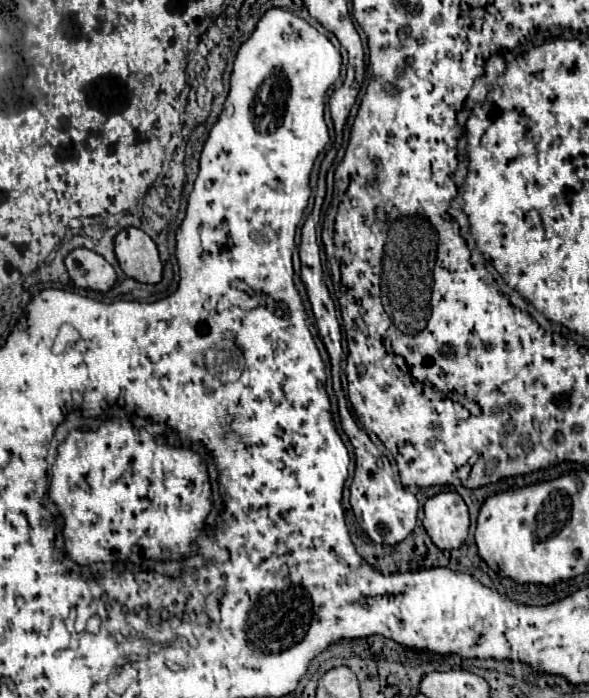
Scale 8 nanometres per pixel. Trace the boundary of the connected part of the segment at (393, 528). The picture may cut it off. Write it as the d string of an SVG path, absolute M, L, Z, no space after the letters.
M345 400L339 402L339 416L341 416L343 430L355 448L355 476L353 476L351 498L349 498L355 518L373 542L395 546L403 542L415 528L417 508L419 508L417 498L395 482L389 460L379 452L379 448L369 440L369 436L355 424Z

